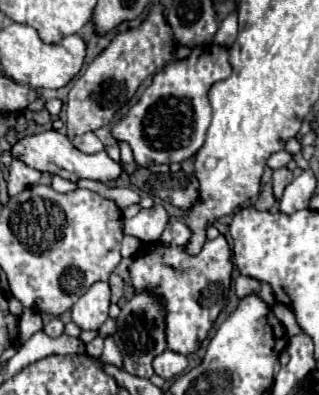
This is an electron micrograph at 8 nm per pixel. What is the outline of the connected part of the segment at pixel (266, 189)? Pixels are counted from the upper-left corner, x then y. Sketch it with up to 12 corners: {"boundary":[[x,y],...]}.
{"boundary":[[264,184],[254,208],[270,210],[276,204],[272,184]]}

